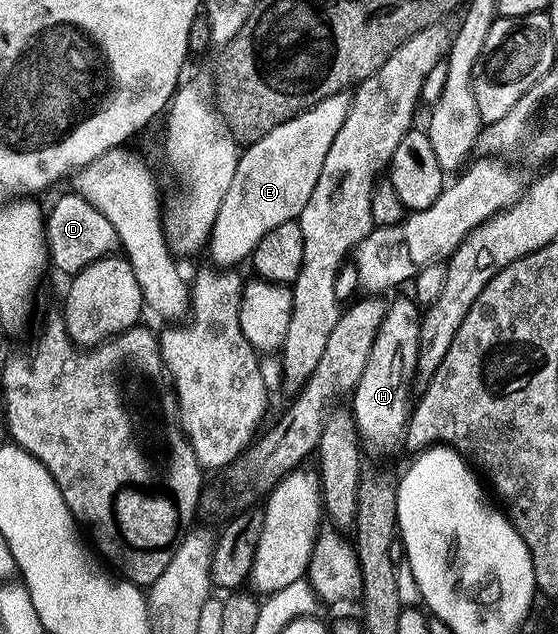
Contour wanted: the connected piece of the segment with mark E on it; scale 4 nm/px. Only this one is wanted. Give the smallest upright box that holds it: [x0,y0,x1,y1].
[207,91,352,268]

